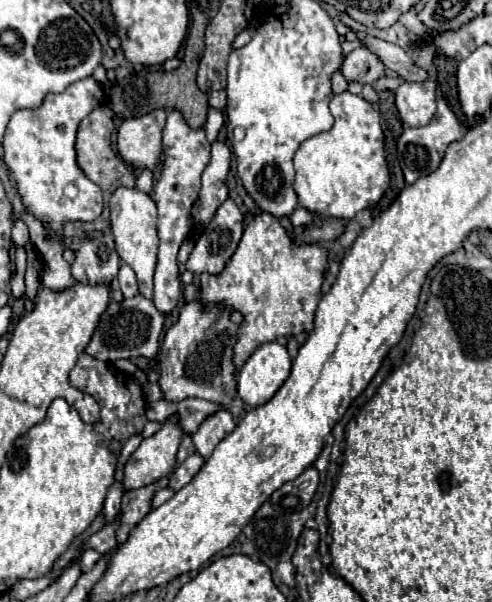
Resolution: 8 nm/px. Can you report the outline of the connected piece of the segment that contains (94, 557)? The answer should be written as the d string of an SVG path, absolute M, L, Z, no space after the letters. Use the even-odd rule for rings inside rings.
M86 550L84 554L82 554L82 558L80 558L80 564L82 564L82 572L90 572L92 570L92 566L98 562L98 558L100 558L100 554L96 552L96 550Z

